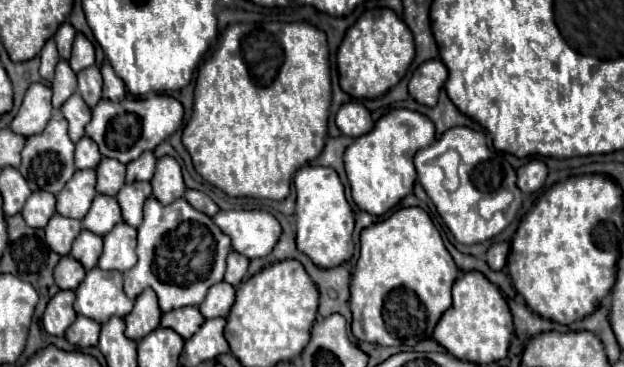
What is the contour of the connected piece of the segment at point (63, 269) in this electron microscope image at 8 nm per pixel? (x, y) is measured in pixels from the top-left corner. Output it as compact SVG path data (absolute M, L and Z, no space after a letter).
M64 255L54 269L54 279L60 289L76 291L76 287L82 283L84 275L86 275L86 269L82 267L80 261L72 259L72 255Z

